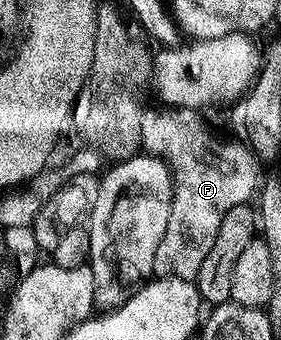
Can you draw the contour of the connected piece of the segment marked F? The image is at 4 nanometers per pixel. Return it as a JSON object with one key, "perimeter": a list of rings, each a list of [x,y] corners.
{"perimeter":[[[161,108],[162,110],[143,109],[140,132],[142,133],[142,150],[145,153],[162,159],[170,167],[174,199],[170,201],[168,228],[164,228],[164,236],[160,240],[160,248],[156,248],[154,274],[163,278],[197,279],[200,264],[204,264],[204,256],[208,256],[208,248],[212,248],[212,240],[216,240],[216,232],[220,232],[220,220],[224,220],[224,212],[228,208],[247,205],[251,201],[254,189],[258,186],[259,163],[241,141],[213,142],[214,134],[210,126],[201,118],[194,108]]]}

